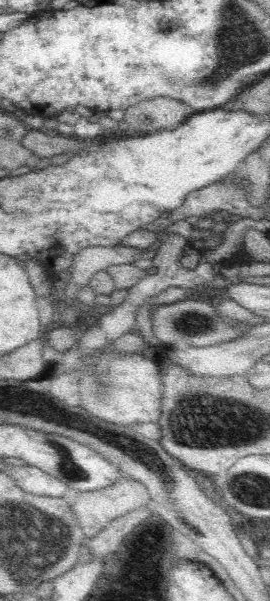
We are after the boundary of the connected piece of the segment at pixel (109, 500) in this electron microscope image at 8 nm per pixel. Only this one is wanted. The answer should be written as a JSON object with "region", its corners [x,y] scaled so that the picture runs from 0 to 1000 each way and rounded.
{"region":[[[452,790],[407,810],[348,817],[281,819],[278,825],[263,827],[263,849],[319,895],[348,894],[359,887],[370,887],[415,864],[437,864],[448,857],[485,854],[526,842],[556,842],[556,827],[537,807],[467,790]]]}

